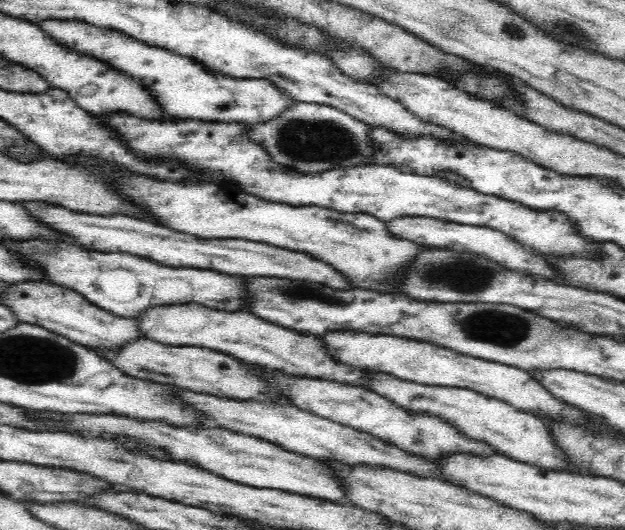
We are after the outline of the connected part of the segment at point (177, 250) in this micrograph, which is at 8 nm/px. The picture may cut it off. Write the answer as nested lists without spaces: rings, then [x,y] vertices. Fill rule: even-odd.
[[[42,201],[22,202],[24,210],[30,212],[48,227],[67,233],[78,243],[93,247],[96,252],[130,253],[138,257],[174,268],[212,269],[220,273],[249,277],[276,277],[308,284],[320,284],[338,291],[352,289],[351,282],[328,262],[320,261],[304,252],[292,251],[245,239],[202,239],[182,233],[150,220],[130,216],[95,216],[73,213],[61,206],[53,207]]]

